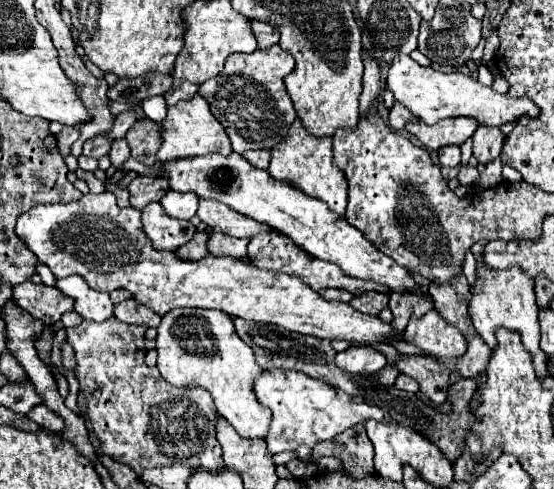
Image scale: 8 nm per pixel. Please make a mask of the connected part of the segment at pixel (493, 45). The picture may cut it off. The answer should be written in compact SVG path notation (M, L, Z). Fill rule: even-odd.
M493 30L489 37L486 39L486 44L484 47L484 55L481 61L481 65L486 66L487 63L493 58L495 58L495 54L497 54L497 50L499 50L500 41L497 34L497 30Z

